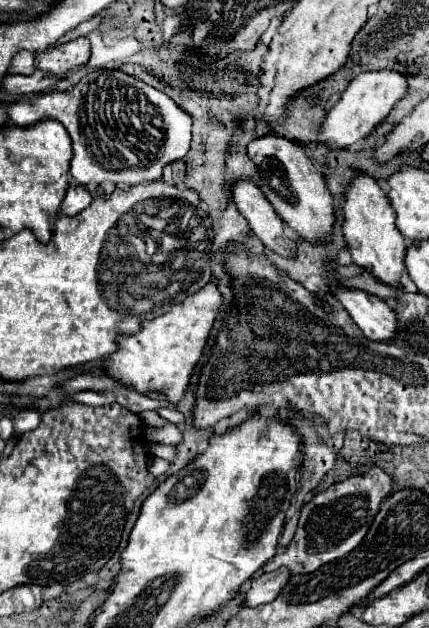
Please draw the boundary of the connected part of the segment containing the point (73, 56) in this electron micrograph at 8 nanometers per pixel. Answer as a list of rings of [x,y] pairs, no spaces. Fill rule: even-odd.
[[[78,37],[68,43],[50,47],[36,53],[36,67],[54,75],[64,75],[76,67],[86,65],[90,59],[90,41],[88,37]]]

